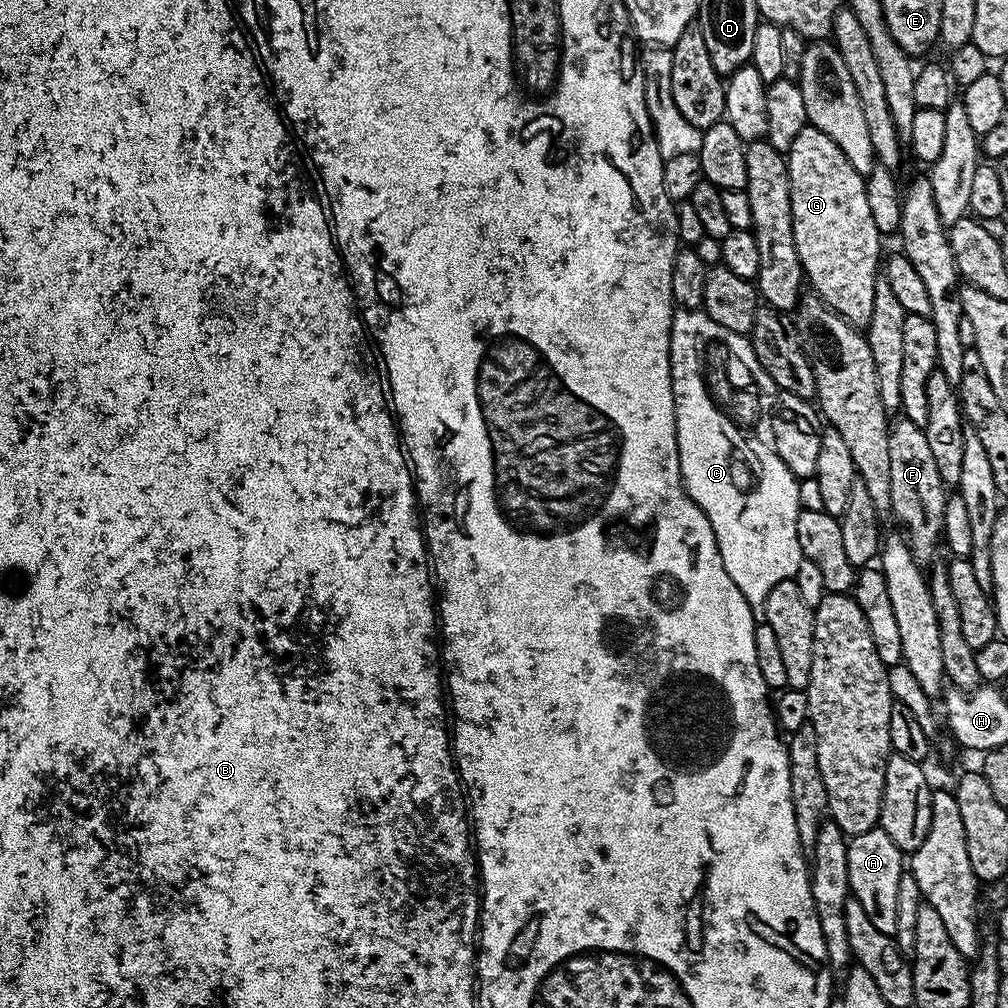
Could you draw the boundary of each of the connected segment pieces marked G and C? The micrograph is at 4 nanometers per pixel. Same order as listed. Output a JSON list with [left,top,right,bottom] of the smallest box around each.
[[786,127,882,330],[670,310,804,618]]

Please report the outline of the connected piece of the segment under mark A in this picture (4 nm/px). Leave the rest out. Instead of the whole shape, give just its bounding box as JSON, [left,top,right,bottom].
[848,826,906,936]

